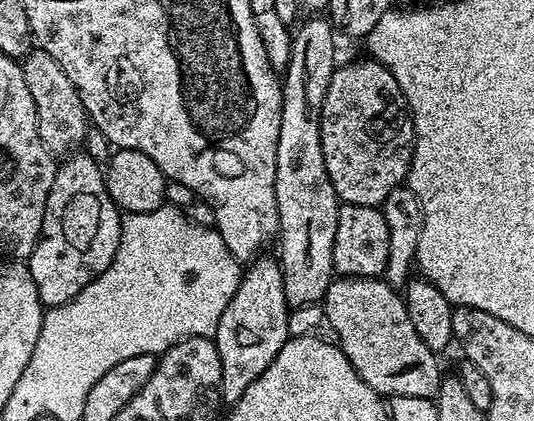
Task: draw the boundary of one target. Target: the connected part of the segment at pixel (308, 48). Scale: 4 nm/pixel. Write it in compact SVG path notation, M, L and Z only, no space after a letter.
M309 17L303 23L292 32L291 61L283 73L279 145L275 153L275 201L281 226L279 262L285 296L293 309L320 304L334 281L333 250L339 206L335 185L327 177L321 140L323 101L327 97L327 85L331 85L333 72L339 66L333 48L335 28L325 17Z

